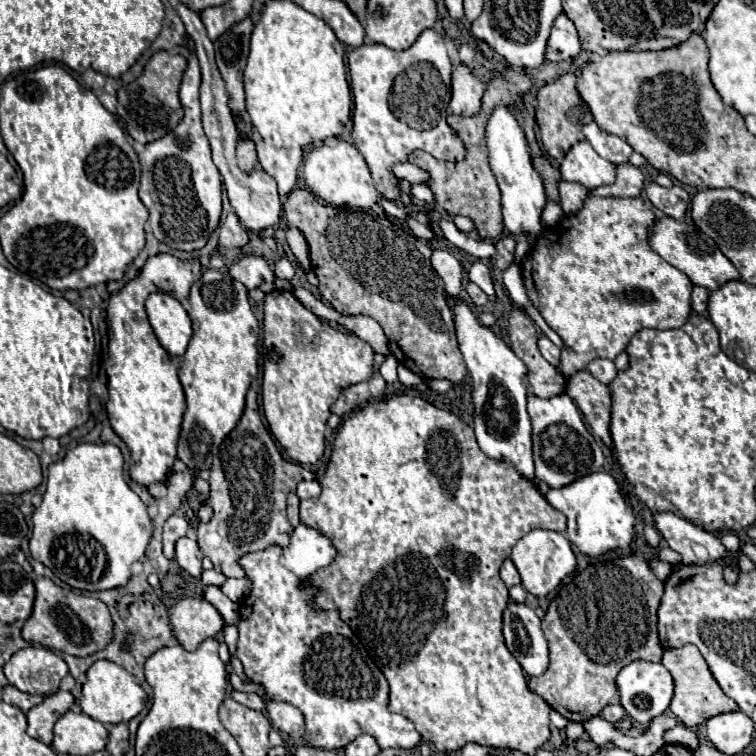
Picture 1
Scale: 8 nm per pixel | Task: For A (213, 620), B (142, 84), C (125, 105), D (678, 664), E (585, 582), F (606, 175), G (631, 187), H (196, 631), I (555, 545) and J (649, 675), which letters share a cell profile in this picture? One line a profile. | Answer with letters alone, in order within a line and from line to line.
A H
B C
D
E
F
G
I
J

